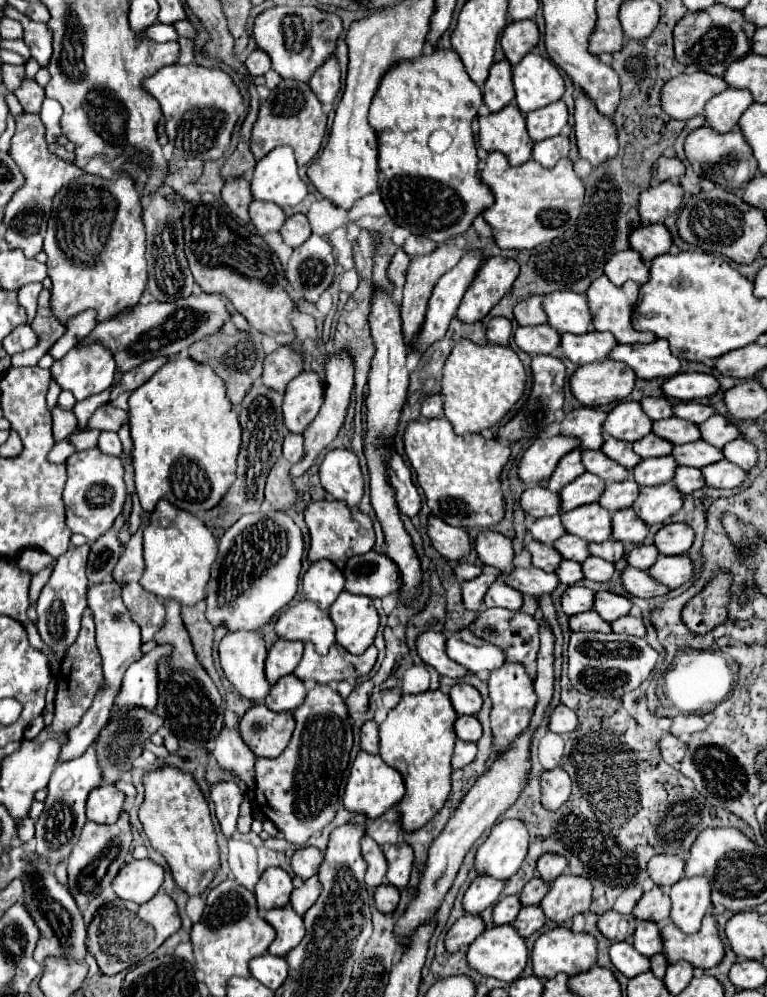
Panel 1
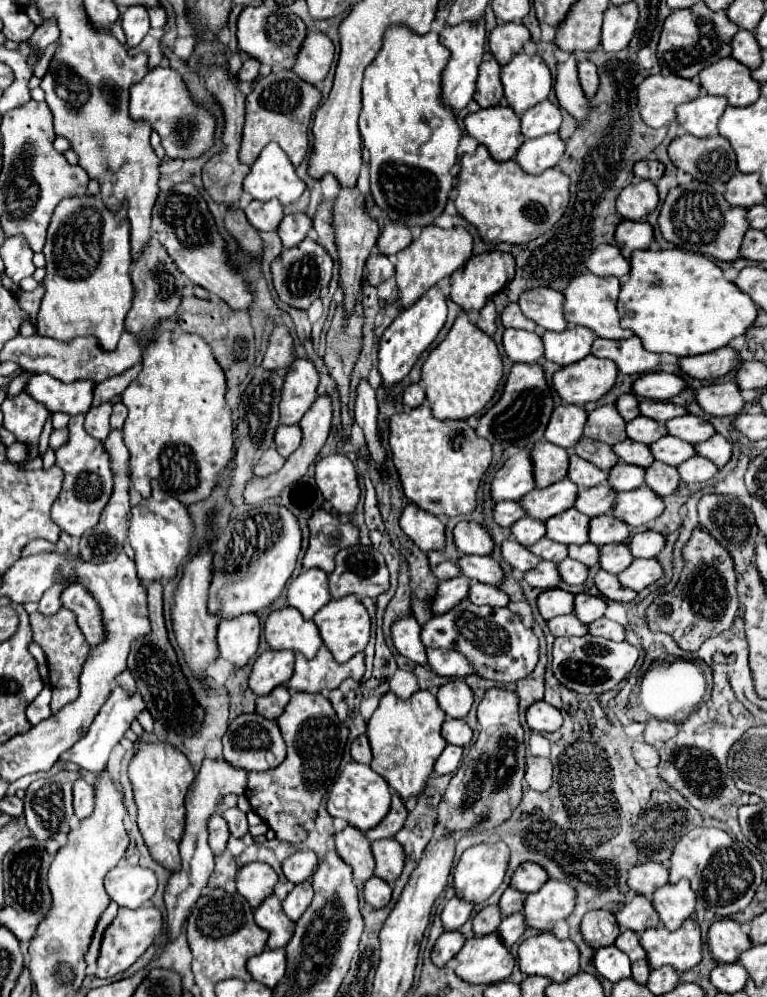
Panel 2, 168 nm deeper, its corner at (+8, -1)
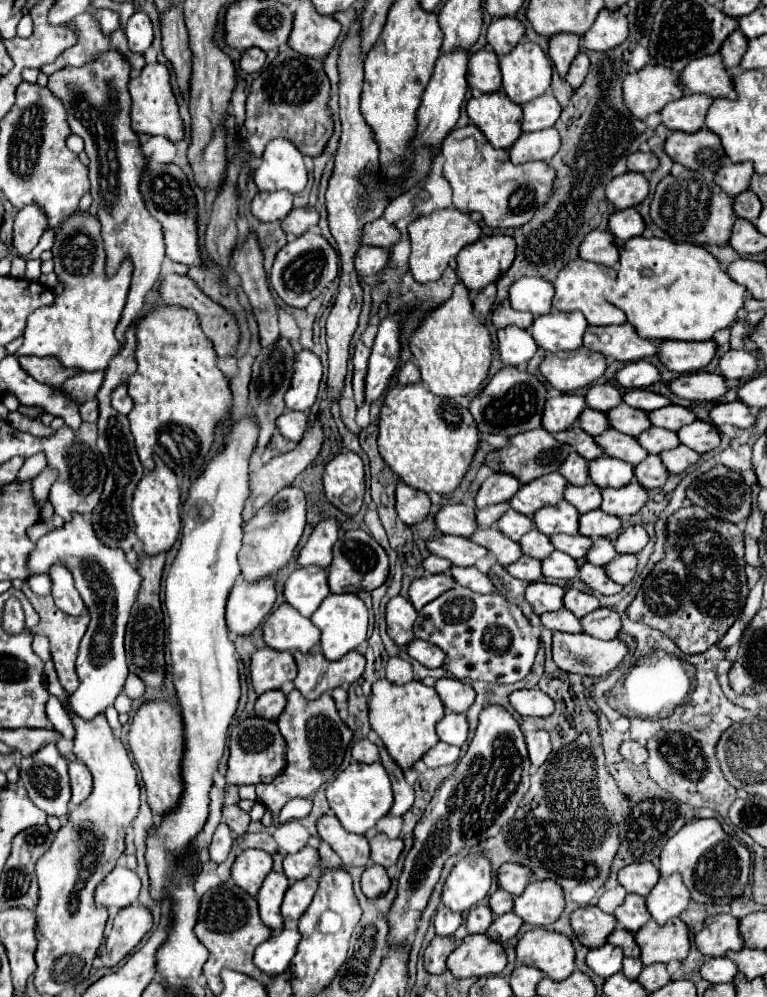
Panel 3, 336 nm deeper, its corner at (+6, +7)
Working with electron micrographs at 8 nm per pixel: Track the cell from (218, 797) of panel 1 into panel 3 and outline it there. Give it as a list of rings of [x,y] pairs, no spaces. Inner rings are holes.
[[[218,823],[214,835],[212,835],[212,843],[210,843],[210,859],[214,863],[222,863],[228,853],[230,853],[230,847],[232,847],[232,835],[230,835],[230,829],[228,825],[224,823]]]

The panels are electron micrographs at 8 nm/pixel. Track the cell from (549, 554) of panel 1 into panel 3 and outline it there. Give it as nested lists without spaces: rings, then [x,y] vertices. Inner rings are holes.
[[[486,527],[486,529],[476,529],[472,533],[472,541],[480,543],[482,547],[486,547],[500,565],[510,565],[514,563],[522,551],[520,545],[514,543],[512,539],[508,539],[506,535],[502,535],[496,527]]]

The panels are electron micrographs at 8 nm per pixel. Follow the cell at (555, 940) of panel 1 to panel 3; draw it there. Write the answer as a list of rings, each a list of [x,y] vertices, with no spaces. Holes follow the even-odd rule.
[[[544,927],[530,929],[518,939],[516,959],[520,965],[544,971],[554,981],[562,981],[574,971],[572,941],[566,935]]]

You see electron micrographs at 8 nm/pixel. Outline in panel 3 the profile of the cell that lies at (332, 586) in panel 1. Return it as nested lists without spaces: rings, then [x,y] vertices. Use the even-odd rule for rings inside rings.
[[[318,567],[296,569],[284,585],[286,601],[304,617],[310,617],[328,593],[330,591],[326,583],[326,571]]]

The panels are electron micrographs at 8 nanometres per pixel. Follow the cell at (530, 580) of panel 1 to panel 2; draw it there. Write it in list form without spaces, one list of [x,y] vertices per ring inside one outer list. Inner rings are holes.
[[[462,555],[458,561],[460,571],[470,581],[480,581],[488,585],[500,585],[504,581],[504,569],[502,565],[492,557],[480,557],[480,555]]]

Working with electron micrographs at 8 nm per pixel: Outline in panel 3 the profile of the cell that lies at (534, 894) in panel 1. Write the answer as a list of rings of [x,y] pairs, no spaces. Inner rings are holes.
[[[498,889],[494,895],[490,895],[490,901],[488,901],[494,915],[504,915],[504,913],[512,911],[512,903],[514,903],[512,895],[506,893],[504,889]]]

